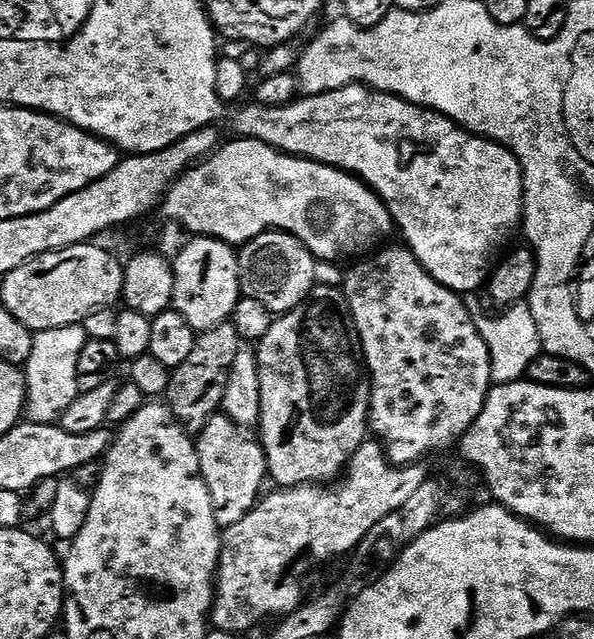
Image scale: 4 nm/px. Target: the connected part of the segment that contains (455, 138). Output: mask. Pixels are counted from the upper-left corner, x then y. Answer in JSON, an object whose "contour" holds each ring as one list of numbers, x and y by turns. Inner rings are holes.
{"contour":[[351,84,334,91,325,93,313,93,293,99,286,105,259,105,251,103,245,109,240,109,232,117,232,125,237,129,239,136,244,139,261,141,271,147,279,149,281,153,291,153,293,157,305,157,307,161,317,161,323,165,333,165,336,169,343,169,344,172,359,177,388,208,388,213,392,216,395,228,400,229,404,236,403,244,416,256,421,267,429,273,440,285,445,285,457,295,472,293,476,288,483,286,489,280,490,270,494,261,491,261,492,252,504,241,504,236,508,233,508,228,512,224,519,222,522,217,522,198,524,196,524,184,520,179,520,165,516,162,508,149,496,141,490,141,486,137,477,137,475,133,468,132,467,129,460,128,455,121,449,117,443,117,432,109,422,109,418,105,411,105,408,101,394,97,391,93,379,93,376,89,370,89,365,85]]}

